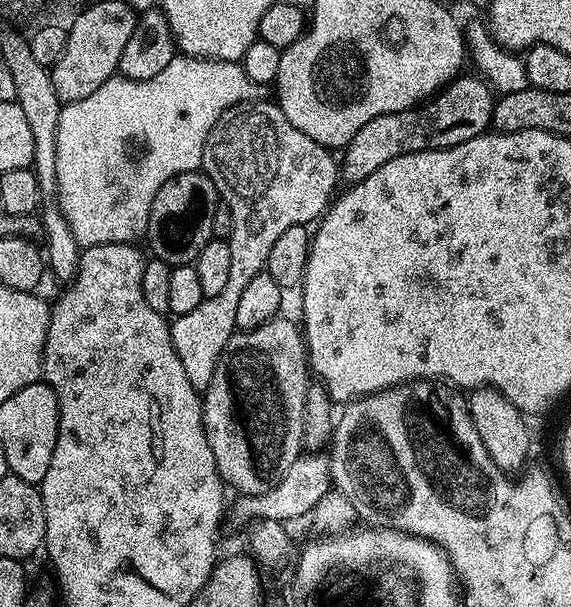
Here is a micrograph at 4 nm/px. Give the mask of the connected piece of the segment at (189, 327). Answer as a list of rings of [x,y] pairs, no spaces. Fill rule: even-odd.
[[[264,101],[239,102],[222,112],[222,116],[206,136],[204,145],[203,173],[214,180],[217,195],[222,199],[223,205],[230,208],[230,216],[234,216],[234,228],[226,239],[230,248],[230,276],[226,288],[222,288],[218,296],[205,298],[202,304],[198,304],[198,308],[194,308],[194,312],[175,315],[170,322],[174,352],[178,352],[178,360],[182,360],[182,368],[186,368],[190,384],[194,384],[194,388],[201,392],[207,390],[210,380],[214,380],[214,368],[218,368],[218,360],[226,344],[237,333],[238,300],[242,297],[246,284],[250,284],[254,276],[265,273],[268,257],[278,236],[282,236],[282,232],[289,228],[315,223],[328,209],[337,193],[338,162],[337,159],[336,162],[332,159],[333,151],[310,140],[306,132],[298,132],[298,128],[294,128],[294,124],[286,120],[275,101]]]

